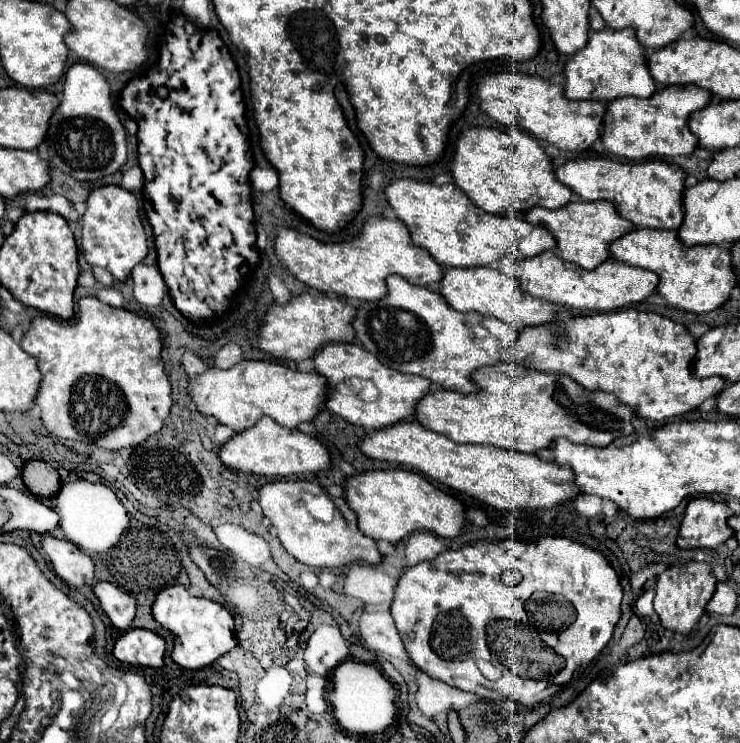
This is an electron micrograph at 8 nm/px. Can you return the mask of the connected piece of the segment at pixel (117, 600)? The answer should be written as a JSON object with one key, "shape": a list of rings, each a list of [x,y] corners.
{"shape":[[[98,582],[94,586],[94,594],[98,596],[112,624],[120,630],[128,630],[132,620],[136,618],[136,600],[110,582]]]}

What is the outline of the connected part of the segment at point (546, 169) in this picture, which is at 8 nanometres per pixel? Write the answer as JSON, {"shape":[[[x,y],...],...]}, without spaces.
{"shape":[[[468,128],[456,142],[450,172],[456,186],[488,214],[522,214],[538,204],[550,210],[562,208],[574,196],[568,186],[556,180],[552,160],[538,140],[520,130]]]}

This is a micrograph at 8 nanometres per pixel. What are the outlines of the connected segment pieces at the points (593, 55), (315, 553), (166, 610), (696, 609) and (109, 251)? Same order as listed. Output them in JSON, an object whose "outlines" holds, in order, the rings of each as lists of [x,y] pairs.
{"outlines":[[[[634,28],[624,30],[590,30],[586,48],[570,56],[566,64],[566,96],[570,100],[598,100],[610,102],[624,96],[648,98],[656,92],[656,82],[648,72],[644,46],[638,44]]],[[[276,480],[276,482],[268,482],[260,488],[260,508],[264,512],[266,518],[270,518],[272,526],[278,530],[278,538],[282,542],[282,546],[302,564],[312,566],[312,568],[340,568],[340,566],[348,566],[354,562],[364,562],[364,564],[380,564],[382,562],[382,554],[376,546],[376,542],[368,536],[364,536],[358,526],[348,522],[348,518],[340,512],[336,507],[336,512],[330,521],[316,520],[312,514],[306,510],[306,502],[302,495],[310,493],[312,495],[320,495],[325,493],[322,486],[314,484],[314,482],[306,482],[306,480]]],[[[170,586],[162,590],[156,596],[152,612],[154,618],[172,632],[174,636],[172,660],[182,668],[200,670],[204,666],[210,666],[214,660],[218,660],[238,644],[232,614],[222,604],[216,604],[208,598],[192,596],[184,586]]],[[[688,562],[684,568],[670,566],[668,570],[664,570],[658,576],[658,582],[656,582],[654,610],[660,618],[660,624],[670,632],[688,636],[696,628],[700,616],[704,614],[706,604],[712,598],[714,590],[716,590],[716,578],[710,574],[710,564],[706,564],[706,562]]],[[[102,186],[88,196],[86,214],[82,218],[82,254],[88,264],[108,270],[114,280],[124,282],[136,264],[148,254],[146,232],[140,220],[138,202],[132,192],[120,186]]]]}

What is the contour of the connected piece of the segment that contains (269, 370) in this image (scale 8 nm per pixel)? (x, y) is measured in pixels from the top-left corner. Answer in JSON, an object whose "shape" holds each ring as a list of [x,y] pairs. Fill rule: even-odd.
{"shape":[[[244,360],[228,370],[212,366],[208,372],[190,380],[190,398],[196,408],[204,416],[216,418],[220,424],[226,424],[236,432],[254,426],[262,416],[270,416],[286,428],[296,428],[302,422],[312,422],[322,410],[326,396],[328,382],[318,372],[304,374],[274,362]]]}

